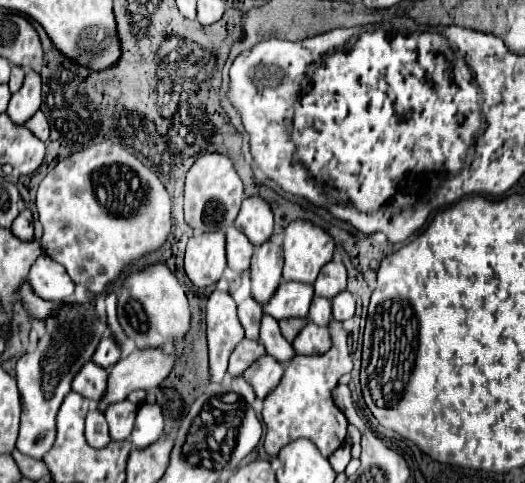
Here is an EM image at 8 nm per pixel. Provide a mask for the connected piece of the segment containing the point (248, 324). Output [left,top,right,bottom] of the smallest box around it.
[237,298,263,340]

